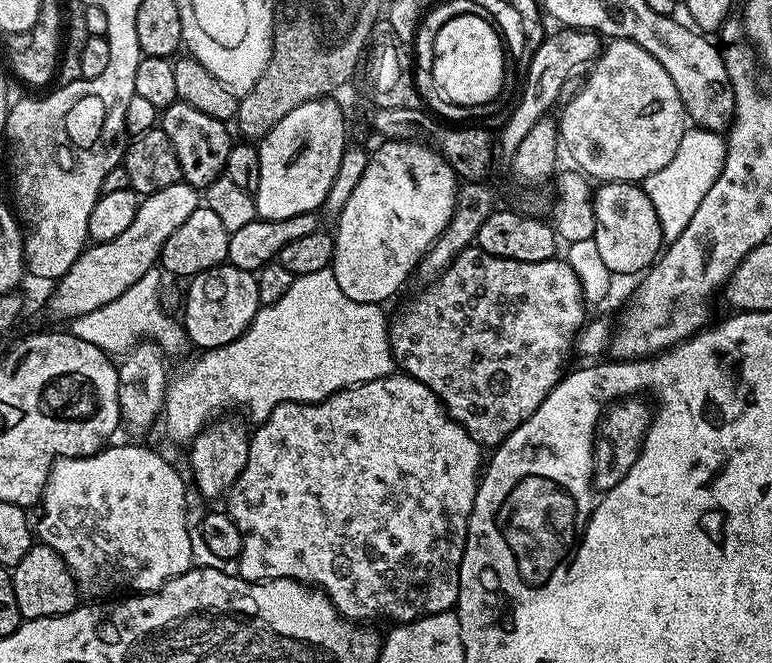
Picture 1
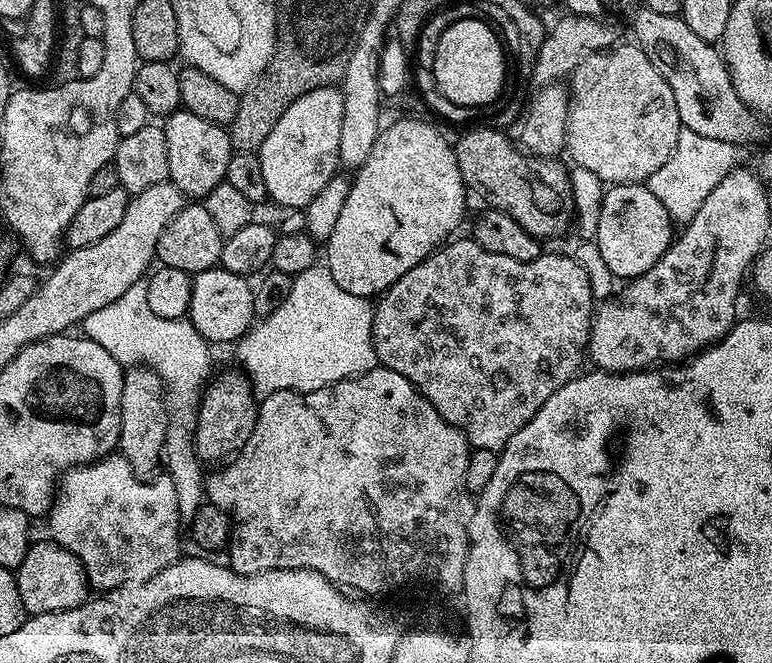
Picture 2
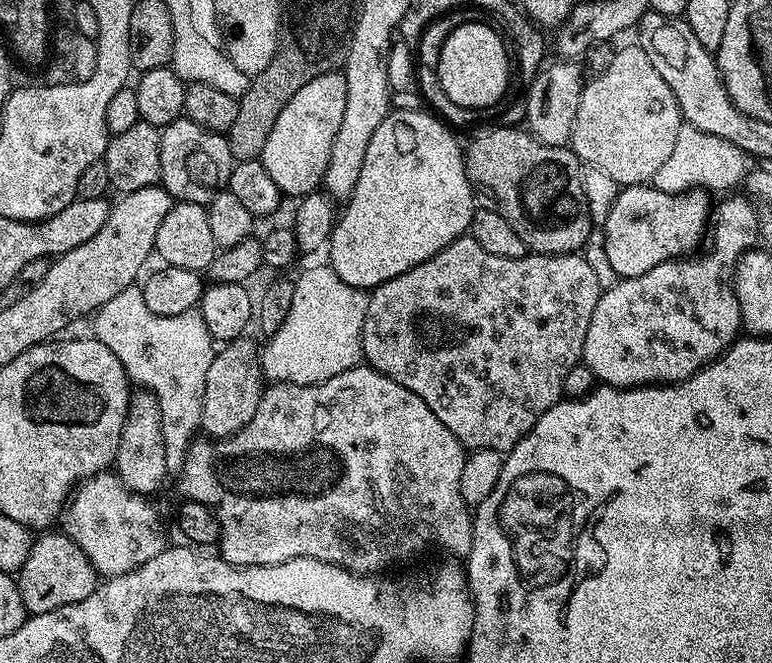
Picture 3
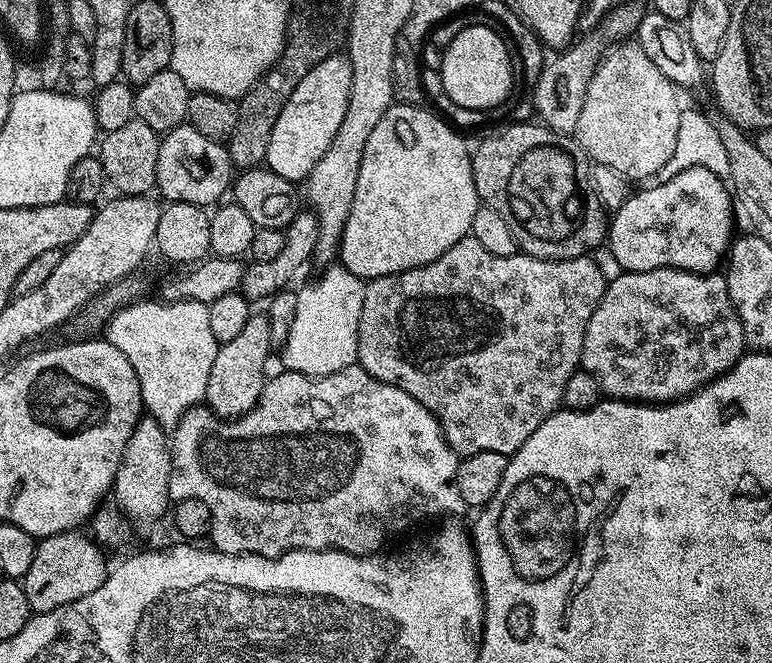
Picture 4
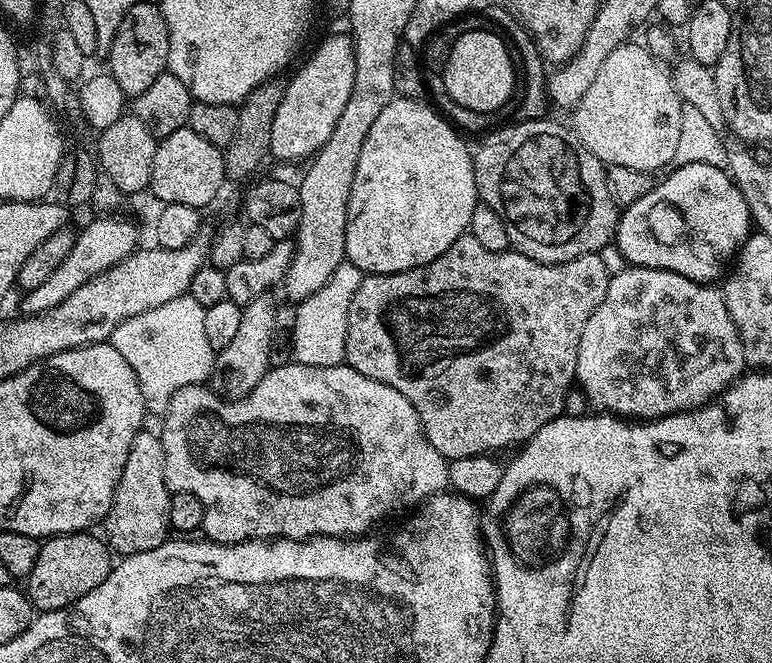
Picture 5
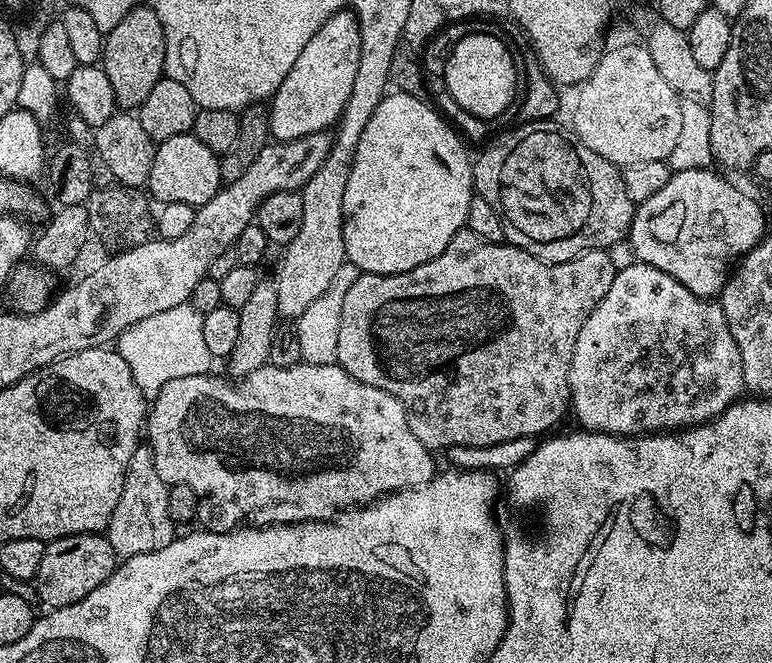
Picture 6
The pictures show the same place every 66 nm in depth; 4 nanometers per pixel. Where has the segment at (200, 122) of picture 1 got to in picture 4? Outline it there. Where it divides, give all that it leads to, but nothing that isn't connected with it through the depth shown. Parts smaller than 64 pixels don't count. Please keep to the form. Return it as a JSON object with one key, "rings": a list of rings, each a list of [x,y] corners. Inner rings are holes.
{"rings":[[[187,122],[160,136],[156,188],[165,196],[165,201],[173,204],[215,205],[225,199],[233,179],[234,165],[228,156],[227,147],[221,141],[206,138],[206,134],[198,134],[198,130],[194,130]]]}

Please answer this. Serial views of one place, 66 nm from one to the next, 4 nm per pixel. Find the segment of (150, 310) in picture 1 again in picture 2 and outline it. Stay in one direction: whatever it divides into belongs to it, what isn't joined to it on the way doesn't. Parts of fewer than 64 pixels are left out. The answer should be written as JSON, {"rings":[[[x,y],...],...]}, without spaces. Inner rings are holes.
{"rings":[[[143,281],[135,283],[129,291],[122,294],[121,298],[116,298],[108,306],[88,315],[82,325],[82,332],[88,339],[102,346],[122,366],[150,368],[156,372],[163,383],[165,387],[164,401],[167,408],[167,428],[162,449],[159,450],[159,465],[165,475],[174,483],[179,520],[182,524],[187,524],[193,520],[194,514],[197,513],[206,498],[203,485],[204,473],[202,474],[200,468],[202,464],[196,453],[196,426],[200,397],[209,379],[210,351],[212,350],[208,341],[198,334],[190,320],[186,318],[182,320],[158,318],[156,314],[151,313],[145,294],[145,283]]]}

